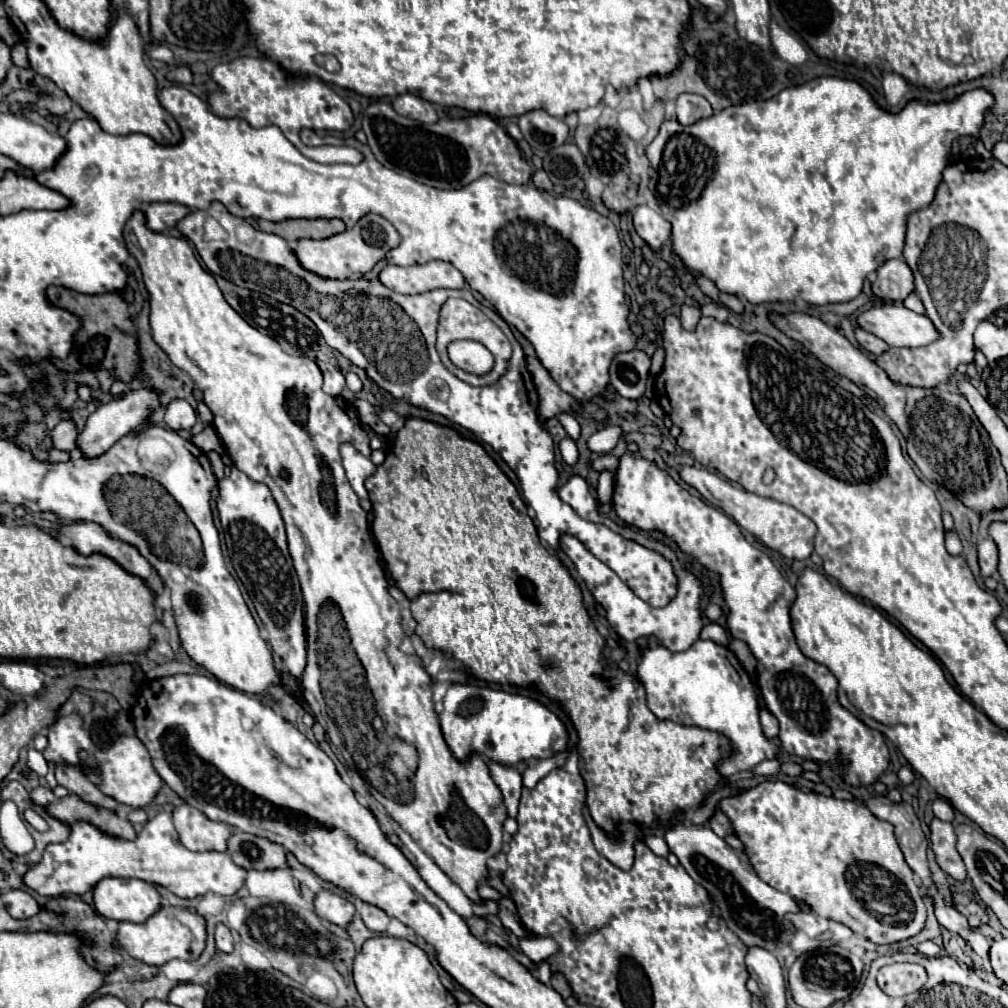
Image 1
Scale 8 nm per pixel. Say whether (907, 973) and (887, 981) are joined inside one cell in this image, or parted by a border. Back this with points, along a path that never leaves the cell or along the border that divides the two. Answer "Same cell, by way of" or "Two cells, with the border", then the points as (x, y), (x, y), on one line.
Same cell, by way of (894, 971)

